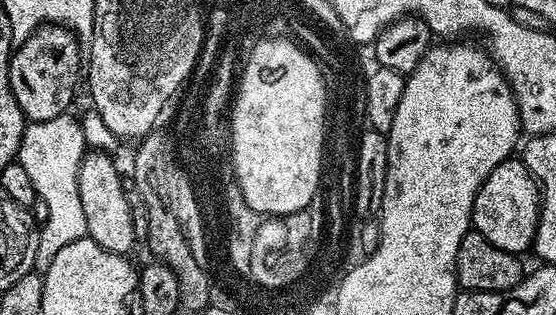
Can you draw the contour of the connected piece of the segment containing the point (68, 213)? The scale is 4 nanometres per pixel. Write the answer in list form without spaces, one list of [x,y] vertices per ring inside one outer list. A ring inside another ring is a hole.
[[[65,112],[46,121],[27,123],[21,136],[16,162],[24,167],[31,179],[35,197],[46,206],[44,224],[39,227],[36,258],[33,269],[45,274],[56,254],[70,242],[86,236],[84,206],[79,190],[79,168],[88,147],[81,121]]]

